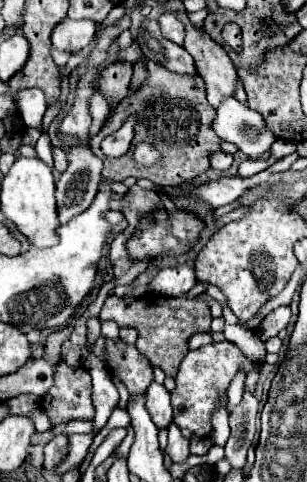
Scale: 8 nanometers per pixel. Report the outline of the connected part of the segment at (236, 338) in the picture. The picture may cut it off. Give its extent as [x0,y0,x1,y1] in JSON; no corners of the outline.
[223,324,266,362]

